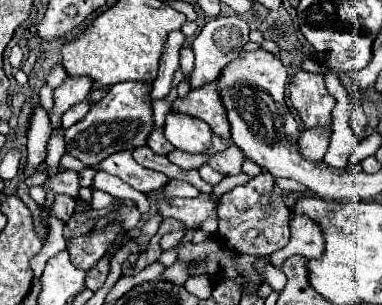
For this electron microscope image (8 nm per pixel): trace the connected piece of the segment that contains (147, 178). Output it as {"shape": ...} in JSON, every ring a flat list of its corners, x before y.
{"shape":[[116,152,110,158,106,158,100,168,112,176,122,178,126,184,130,184,134,190,138,192,154,192,158,188,162,188,168,178,160,172,148,170,144,166,140,166,130,152]]}

